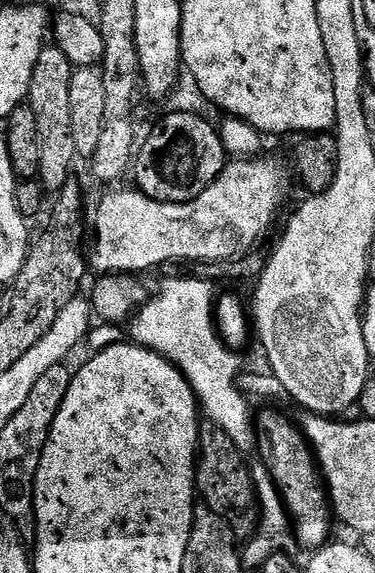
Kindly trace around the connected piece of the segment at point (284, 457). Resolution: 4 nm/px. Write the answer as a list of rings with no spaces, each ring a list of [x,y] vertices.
[[[265,414],[259,418],[260,437],[261,434],[265,437],[265,442],[273,453],[273,459],[268,459],[267,462],[269,474],[281,493],[286,511],[291,515],[296,541],[301,546],[310,546],[310,551],[316,552],[330,541],[329,533],[333,530],[335,518],[331,513],[331,502],[326,491],[317,487],[319,466],[315,455],[304,433],[294,423],[293,426],[281,414]]]

